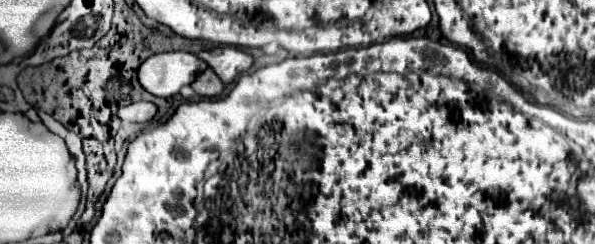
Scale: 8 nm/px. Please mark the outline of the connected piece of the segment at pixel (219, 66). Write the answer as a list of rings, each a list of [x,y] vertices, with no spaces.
[[[215,47],[205,49],[199,53],[203,61],[209,63],[209,67],[219,75],[223,83],[235,81],[235,77],[253,65],[253,57],[237,47]]]

